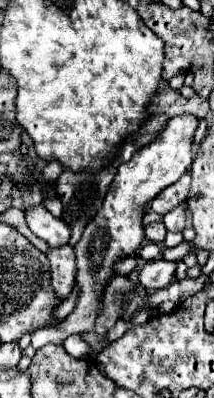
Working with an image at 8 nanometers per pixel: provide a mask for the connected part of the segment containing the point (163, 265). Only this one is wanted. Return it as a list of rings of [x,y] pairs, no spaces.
[[[164,259],[150,261],[138,273],[140,285],[146,289],[164,289],[170,285],[176,267],[178,267],[178,261],[164,261]]]

